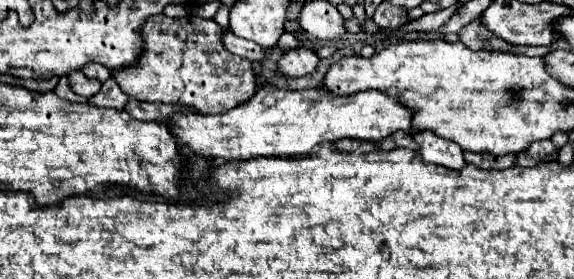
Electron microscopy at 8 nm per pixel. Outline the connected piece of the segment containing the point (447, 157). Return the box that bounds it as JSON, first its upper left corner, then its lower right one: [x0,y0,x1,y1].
[412,131,466,169]

